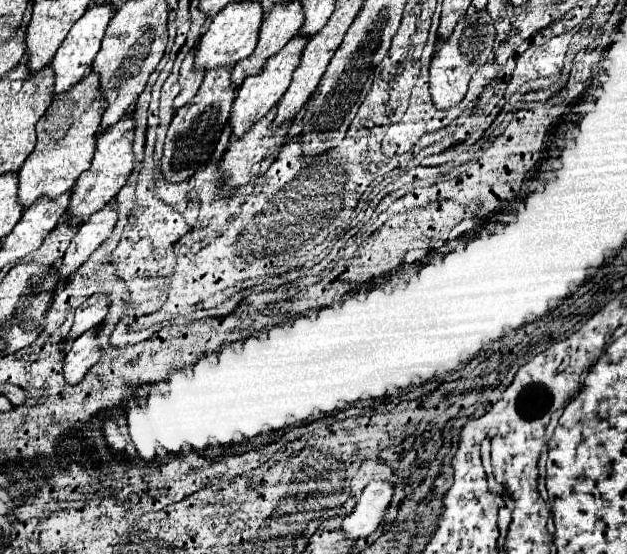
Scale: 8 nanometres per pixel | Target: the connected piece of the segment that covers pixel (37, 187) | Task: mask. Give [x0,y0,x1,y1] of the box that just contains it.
[18,72,108,206]

